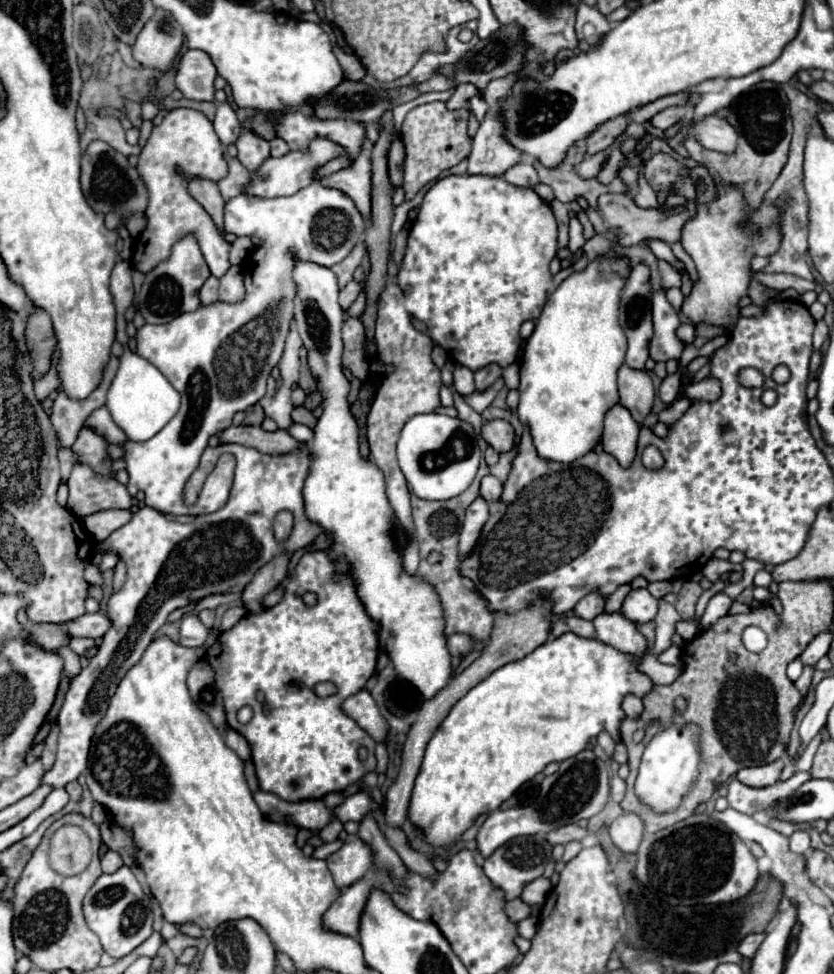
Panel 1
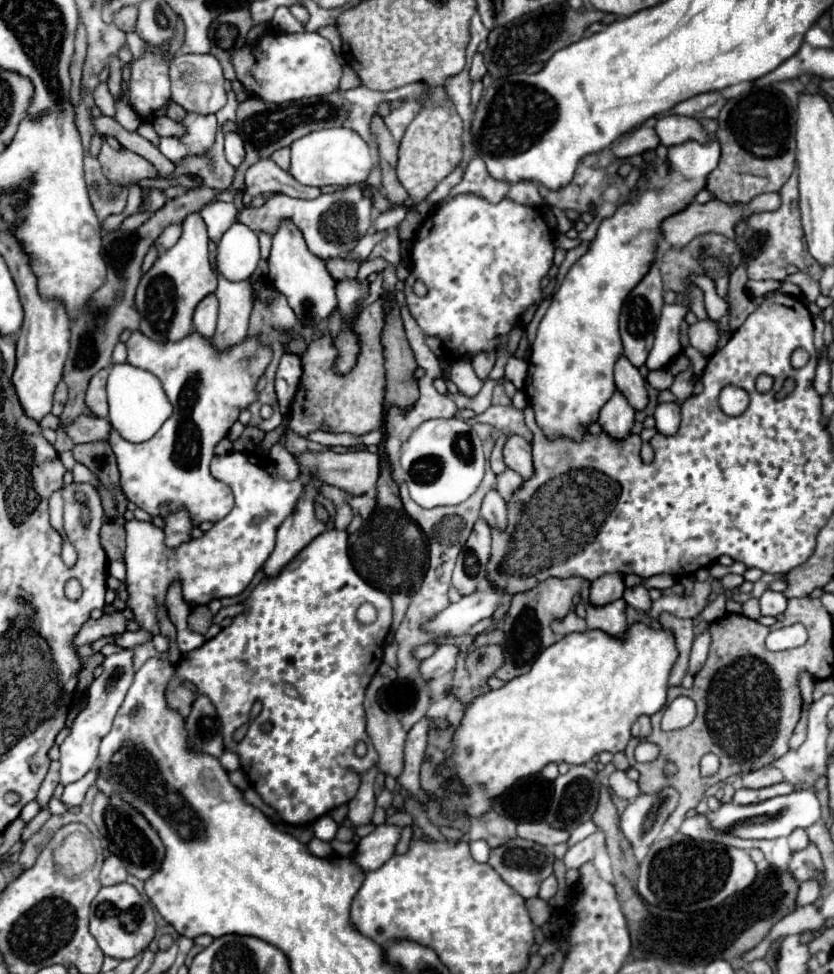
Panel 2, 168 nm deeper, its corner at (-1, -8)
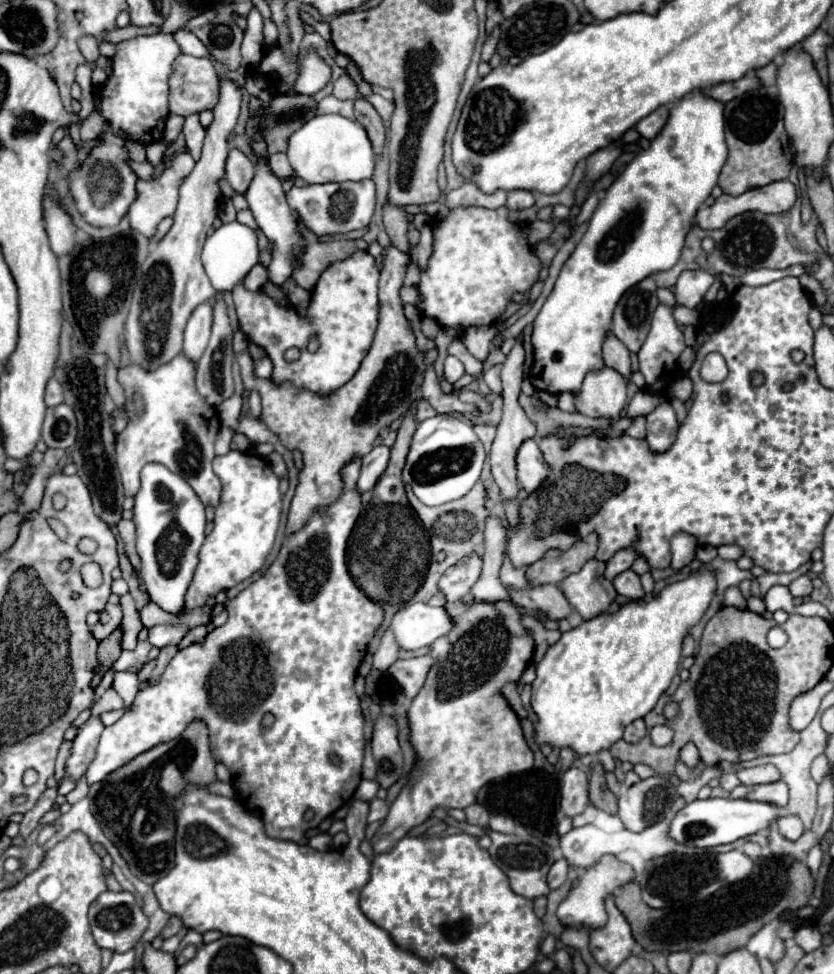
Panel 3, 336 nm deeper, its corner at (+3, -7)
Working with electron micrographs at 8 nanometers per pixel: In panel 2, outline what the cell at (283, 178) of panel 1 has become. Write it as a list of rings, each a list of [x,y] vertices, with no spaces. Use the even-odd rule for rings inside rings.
[[[347,127],[319,129],[293,143],[293,159],[289,173],[303,185],[347,187],[347,185],[363,183],[369,177],[371,169],[373,169],[371,147],[353,129]]]

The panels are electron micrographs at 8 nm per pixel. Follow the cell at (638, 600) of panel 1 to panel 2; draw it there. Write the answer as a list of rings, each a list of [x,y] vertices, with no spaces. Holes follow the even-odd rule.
[[[637,585],[637,587],[627,587],[625,593],[623,593],[623,599],[635,607],[637,611],[647,611],[651,607],[651,599],[649,599],[649,593],[643,585]]]

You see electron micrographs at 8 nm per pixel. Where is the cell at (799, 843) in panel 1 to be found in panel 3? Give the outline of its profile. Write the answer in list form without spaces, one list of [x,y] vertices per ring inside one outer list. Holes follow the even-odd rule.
[[[787,814],[787,816],[781,816],[779,820],[777,820],[777,828],[779,828],[779,832],[787,838],[787,840],[799,840],[799,836],[803,834],[803,824],[801,824],[801,820],[797,818],[797,816],[793,816],[793,814]]]

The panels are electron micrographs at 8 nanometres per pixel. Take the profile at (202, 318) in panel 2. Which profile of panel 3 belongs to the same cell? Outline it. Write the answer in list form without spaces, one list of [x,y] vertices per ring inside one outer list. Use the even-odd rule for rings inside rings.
[[[203,302],[195,308],[191,314],[187,328],[185,328],[185,342],[183,342],[183,354],[197,362],[209,342],[211,336],[211,324],[213,324],[213,306],[211,302]]]

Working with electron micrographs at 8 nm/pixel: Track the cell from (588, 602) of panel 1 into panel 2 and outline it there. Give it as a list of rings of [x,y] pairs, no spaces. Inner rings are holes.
[[[605,573],[605,575],[601,575],[599,579],[593,581],[589,601],[595,607],[607,605],[607,603],[611,603],[615,599],[621,599],[623,597],[623,589],[625,589],[623,573]]]

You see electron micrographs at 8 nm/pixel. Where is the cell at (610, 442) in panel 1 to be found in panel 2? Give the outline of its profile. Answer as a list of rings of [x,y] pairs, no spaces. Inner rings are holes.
[[[615,389],[613,397],[601,407],[597,423],[611,437],[627,437],[633,427],[633,415],[635,409],[629,405],[625,395],[619,389]]]

